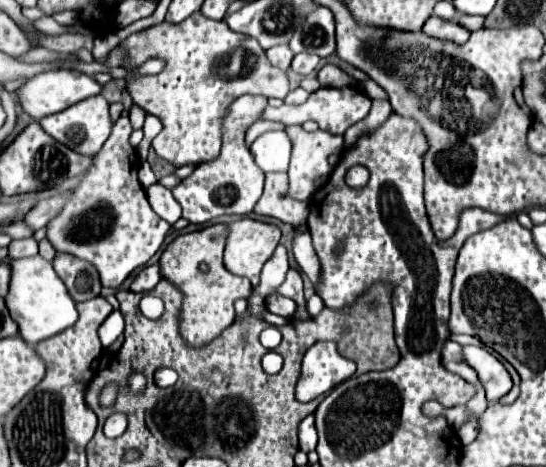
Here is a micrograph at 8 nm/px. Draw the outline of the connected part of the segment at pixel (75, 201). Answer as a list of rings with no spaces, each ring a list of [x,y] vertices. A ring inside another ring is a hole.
[[[119,117],[113,125],[113,131],[109,135],[109,139],[105,141],[103,149],[93,155],[93,163],[91,167],[83,173],[81,181],[77,187],[71,189],[71,197],[69,201],[65,201],[61,215],[53,217],[53,221],[47,223],[47,239],[53,245],[53,249],[57,253],[69,253],[77,259],[89,261],[97,271],[99,271],[99,279],[103,287],[111,287],[117,289],[123,285],[123,281],[139,267],[143,267],[155,253],[157,249],[163,245],[165,237],[171,231],[171,225],[167,221],[163,221],[149,205],[145,189],[141,187],[139,179],[137,179],[137,169],[139,169],[139,159],[137,159],[137,151],[131,147],[129,137],[131,137],[133,129],[127,117]]]

